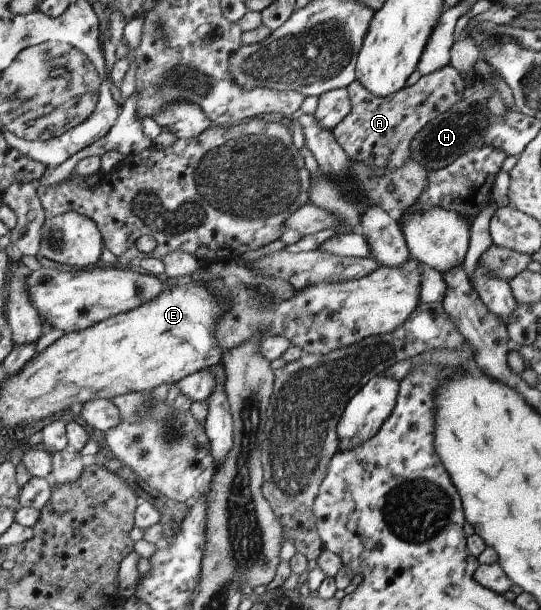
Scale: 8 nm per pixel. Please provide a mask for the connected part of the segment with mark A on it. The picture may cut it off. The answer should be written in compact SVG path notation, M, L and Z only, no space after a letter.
M450 63L442 69L424 74L410 87L403 87L389 96L375 96L358 80L346 89L351 101L350 113L332 131L338 145L351 160L359 161L371 168L397 170L412 155L414 136L436 116L448 111L460 102L466 80Z

